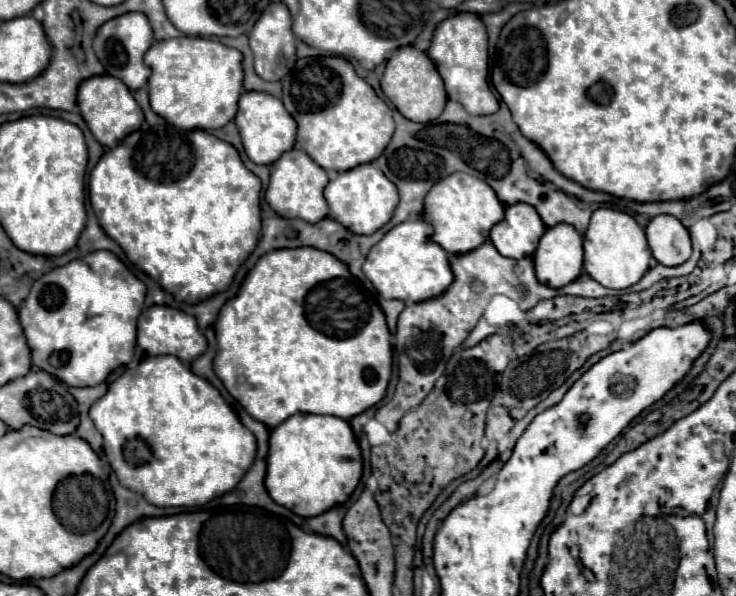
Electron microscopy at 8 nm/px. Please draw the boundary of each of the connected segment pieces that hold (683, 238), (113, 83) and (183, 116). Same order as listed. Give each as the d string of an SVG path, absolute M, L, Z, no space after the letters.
M658 215L646 227L652 255L666 267L682 265L692 255L688 229L672 215Z
M110 75L90 77L90 81L82 81L80 89L78 89L78 107L80 107L80 113L82 113L88 129L96 137L96 141L108 149L118 145L118 141L124 139L126 135L138 131L144 121L144 113L138 107L138 103L134 101L130 89L126 89L126 85L122 81L118 81L116 77L110 77Z
M182 35L176 39L154 41L144 55L144 63L152 69L152 75L148 79L150 107L170 125L178 129L220 129L236 117L238 97L242 93L242 81L244 81L242 53L238 49L226 47L216 39Z

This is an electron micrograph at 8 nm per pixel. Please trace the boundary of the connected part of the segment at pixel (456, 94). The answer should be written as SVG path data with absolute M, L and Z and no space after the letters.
M456 13L444 19L434 31L428 55L444 79L448 99L462 103L470 115L492 115L498 111L498 99L488 85L488 35L478 15Z

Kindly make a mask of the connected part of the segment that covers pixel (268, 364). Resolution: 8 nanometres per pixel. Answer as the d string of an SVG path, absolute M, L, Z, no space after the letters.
M302 247L302 249L276 249L258 259L254 269L244 279L240 293L230 299L218 315L218 321L214 325L216 339L218 339L218 353L214 357L214 371L222 379L226 391L256 419L262 421L266 427L274 429L284 419L288 419L294 413L320 413L320 415L334 415L340 419L350 419L354 415L364 413L366 409L380 403L386 395L390 375L392 375L392 345L390 345L390 331L386 325L386 317L378 305L378 301L364 289L364 285L348 271L348 265L340 259L336 259L332 253L326 253L322 249L314 247Z

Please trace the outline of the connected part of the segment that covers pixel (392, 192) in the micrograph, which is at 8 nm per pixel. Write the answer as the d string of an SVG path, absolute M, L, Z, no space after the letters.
M370 163L340 173L324 189L324 197L330 205L330 217L334 217L338 223L346 225L346 229L358 235L376 233L380 227L384 227L392 219L392 213L398 205L396 185L380 169L372 167Z

